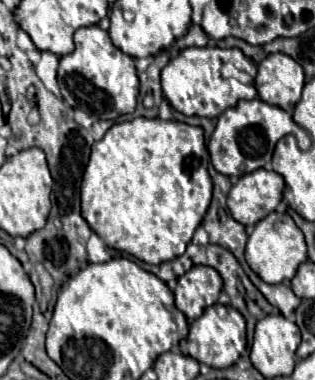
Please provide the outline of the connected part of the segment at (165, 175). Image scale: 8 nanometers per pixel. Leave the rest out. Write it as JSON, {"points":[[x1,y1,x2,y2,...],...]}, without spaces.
{"points":[[133,118,113,124,91,148,91,158,81,182,81,214,109,248,127,252,149,264,173,260,185,252,185,246,209,208,213,182,207,166,209,152,199,126,161,118]]}

